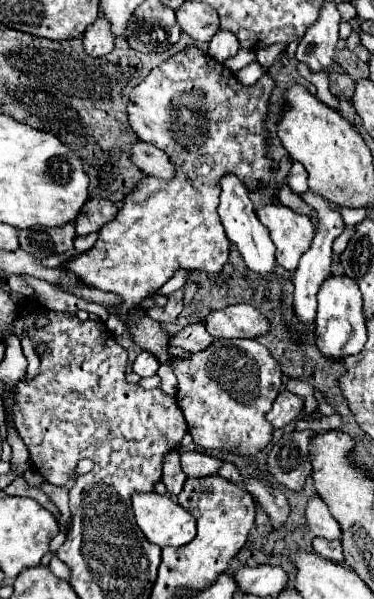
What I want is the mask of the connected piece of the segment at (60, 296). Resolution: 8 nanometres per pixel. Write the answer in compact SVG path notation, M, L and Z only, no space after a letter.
M25 275L23 279L27 279L29 285L35 289L35 295L43 303L43 307L47 307L51 311L73 311L73 313L77 313L79 309L85 309L89 313L95 313L101 323L105 323L109 319L109 311L99 307L99 305L95 305L95 303L89 305L87 301L83 301L83 299L79 299L79 297L75 297L75 295L55 287L55 285L49 285L47 281L35 279L35 277Z

